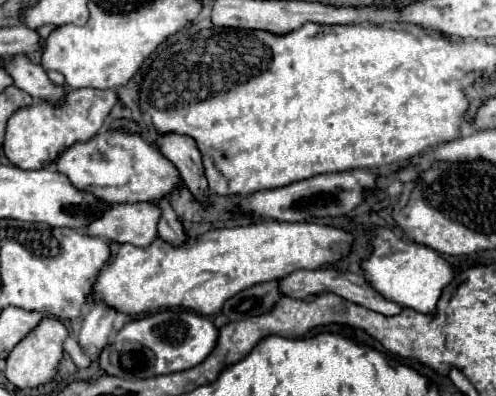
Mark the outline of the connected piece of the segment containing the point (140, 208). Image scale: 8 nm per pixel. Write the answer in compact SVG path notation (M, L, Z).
M133 203L115 205L103 219L91 223L89 235L131 243L137 247L149 247L157 237L157 223L161 219L161 209L153 203Z

